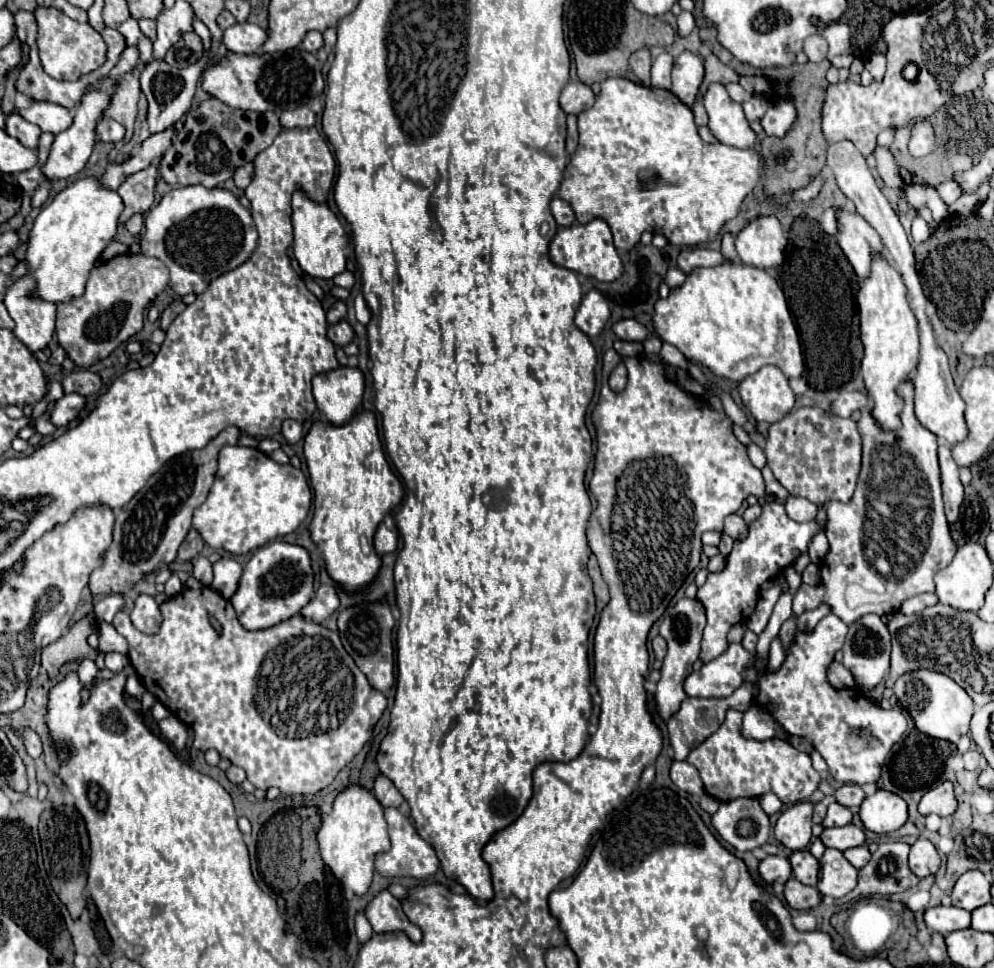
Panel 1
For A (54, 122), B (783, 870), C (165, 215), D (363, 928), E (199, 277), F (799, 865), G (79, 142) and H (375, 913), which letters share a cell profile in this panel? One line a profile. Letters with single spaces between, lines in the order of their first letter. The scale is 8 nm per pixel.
A
B
C E
D
F
G
H

